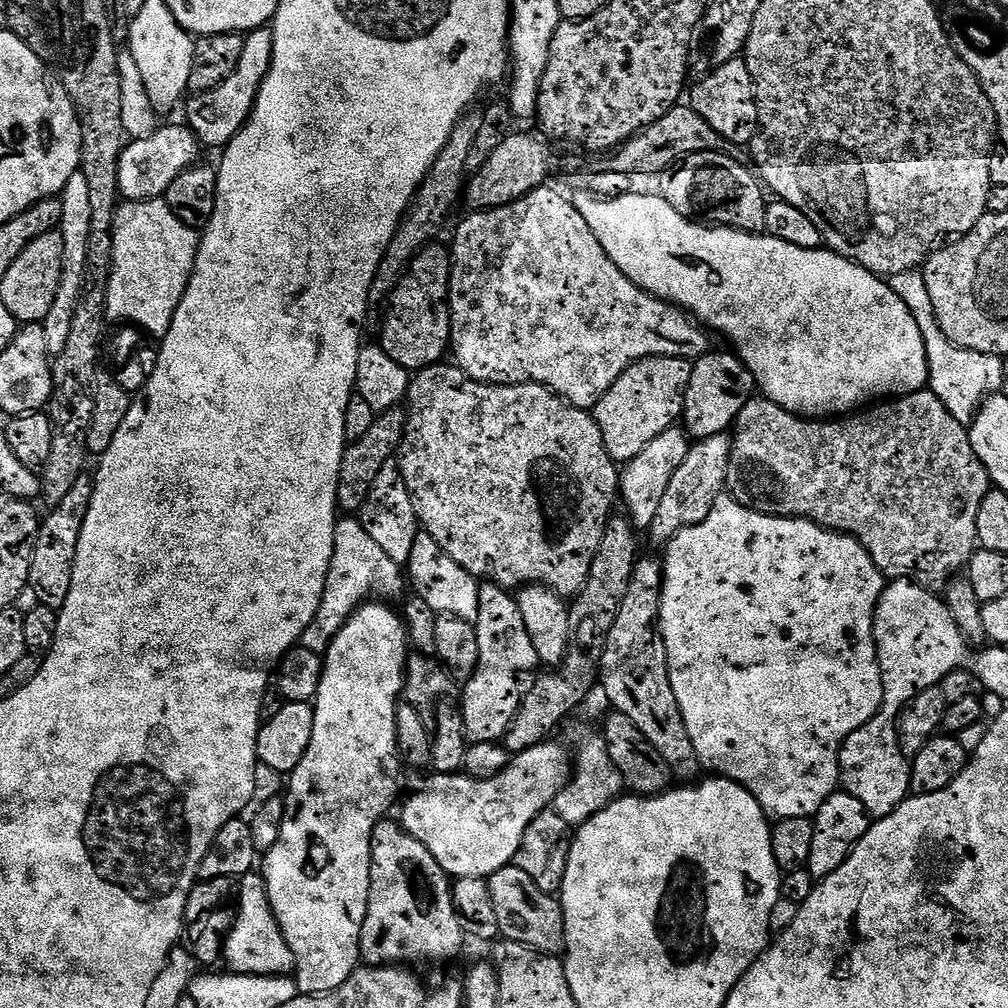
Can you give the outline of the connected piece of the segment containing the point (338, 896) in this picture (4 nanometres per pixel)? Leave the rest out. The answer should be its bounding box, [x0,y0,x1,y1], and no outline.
[262,602,410,996]

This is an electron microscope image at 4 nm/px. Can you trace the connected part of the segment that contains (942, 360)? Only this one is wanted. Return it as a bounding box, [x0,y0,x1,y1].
[887,270,1005,425]

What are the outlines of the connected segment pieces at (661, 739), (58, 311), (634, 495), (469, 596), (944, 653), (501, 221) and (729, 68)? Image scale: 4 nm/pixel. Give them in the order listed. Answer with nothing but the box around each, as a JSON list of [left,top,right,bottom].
[[598,555,702,782],[42,171,90,354],[619,426,690,530],[406,531,481,623],[874,578,970,718],[448,186,709,410],[690,58,760,145]]

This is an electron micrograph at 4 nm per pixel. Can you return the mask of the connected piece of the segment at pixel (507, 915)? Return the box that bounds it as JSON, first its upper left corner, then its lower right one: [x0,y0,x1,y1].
[487,866,564,954]

